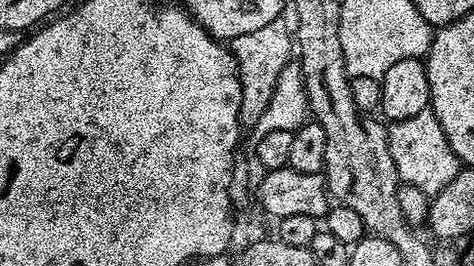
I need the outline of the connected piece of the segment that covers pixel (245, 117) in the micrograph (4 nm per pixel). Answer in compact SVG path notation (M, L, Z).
M284 18L267 23L246 35L235 36L229 42L231 55L235 60L241 87L241 105L239 107L239 122L247 129L252 128L269 105L279 73L292 60L294 42L291 36L291 27Z

